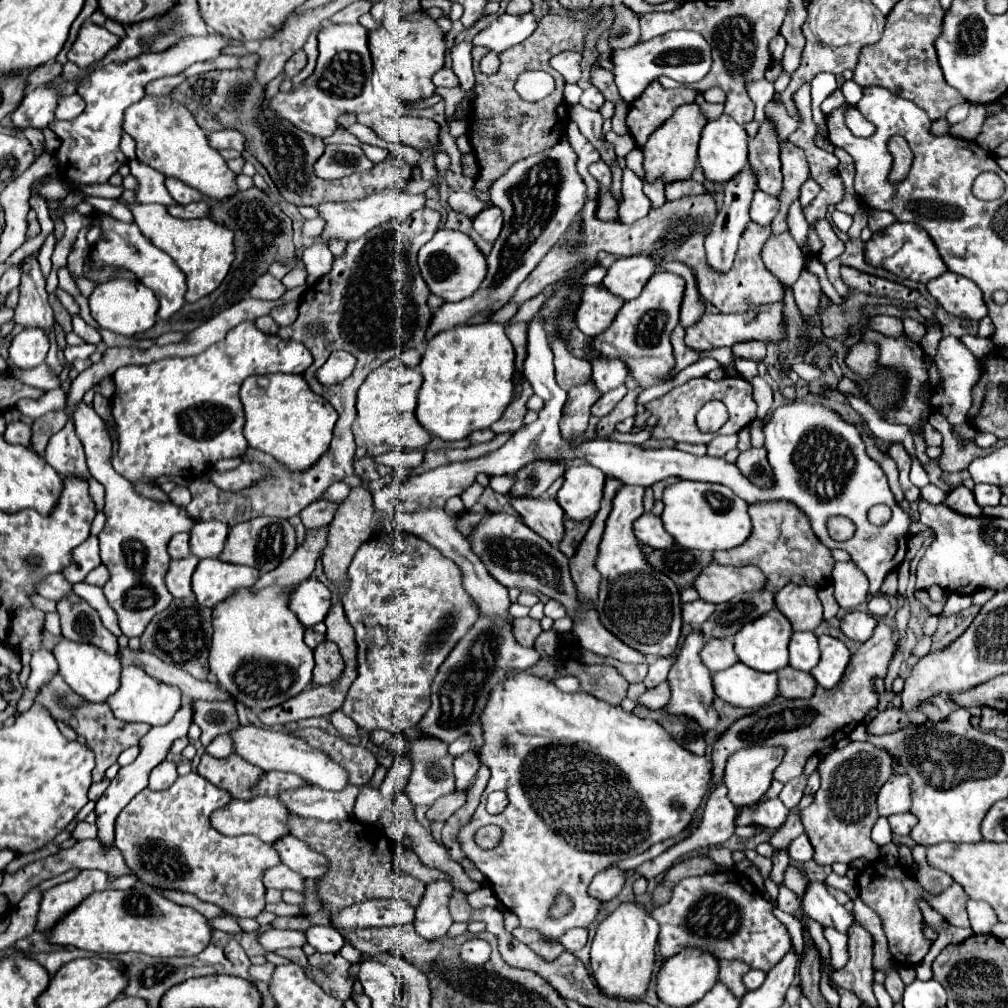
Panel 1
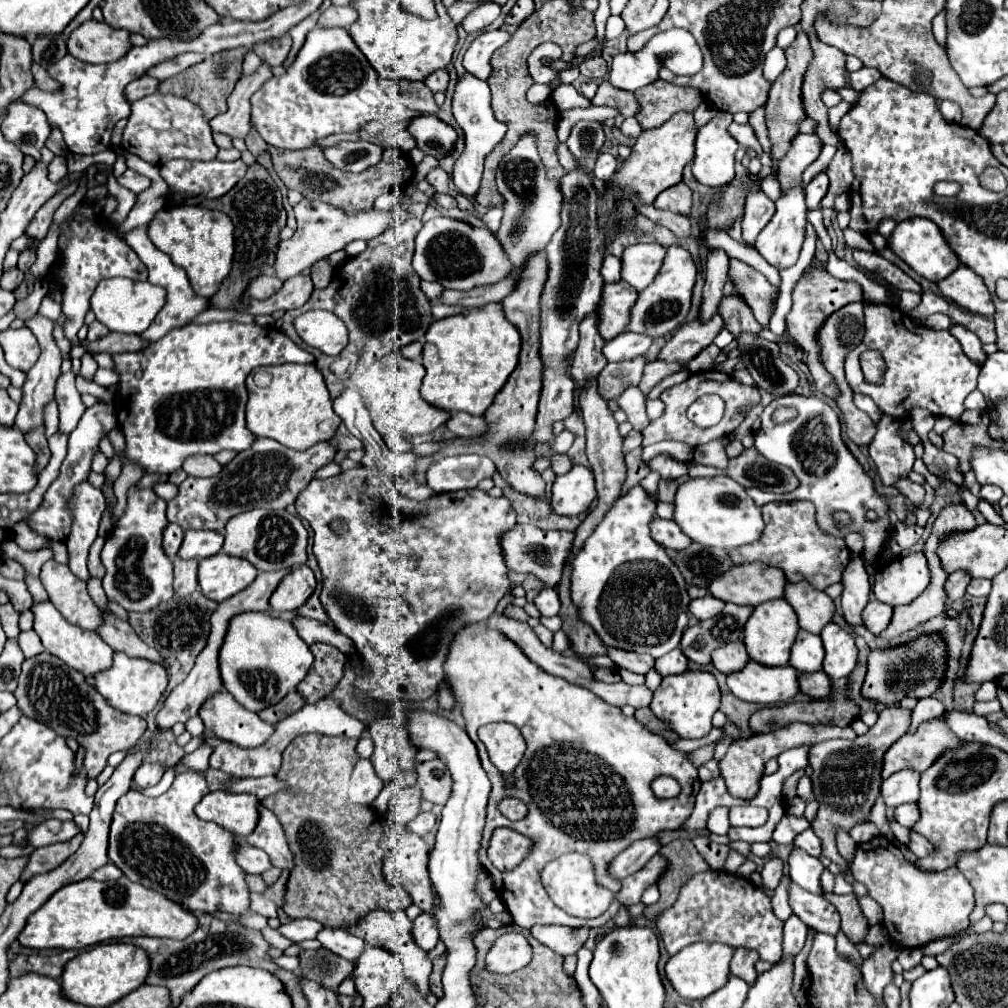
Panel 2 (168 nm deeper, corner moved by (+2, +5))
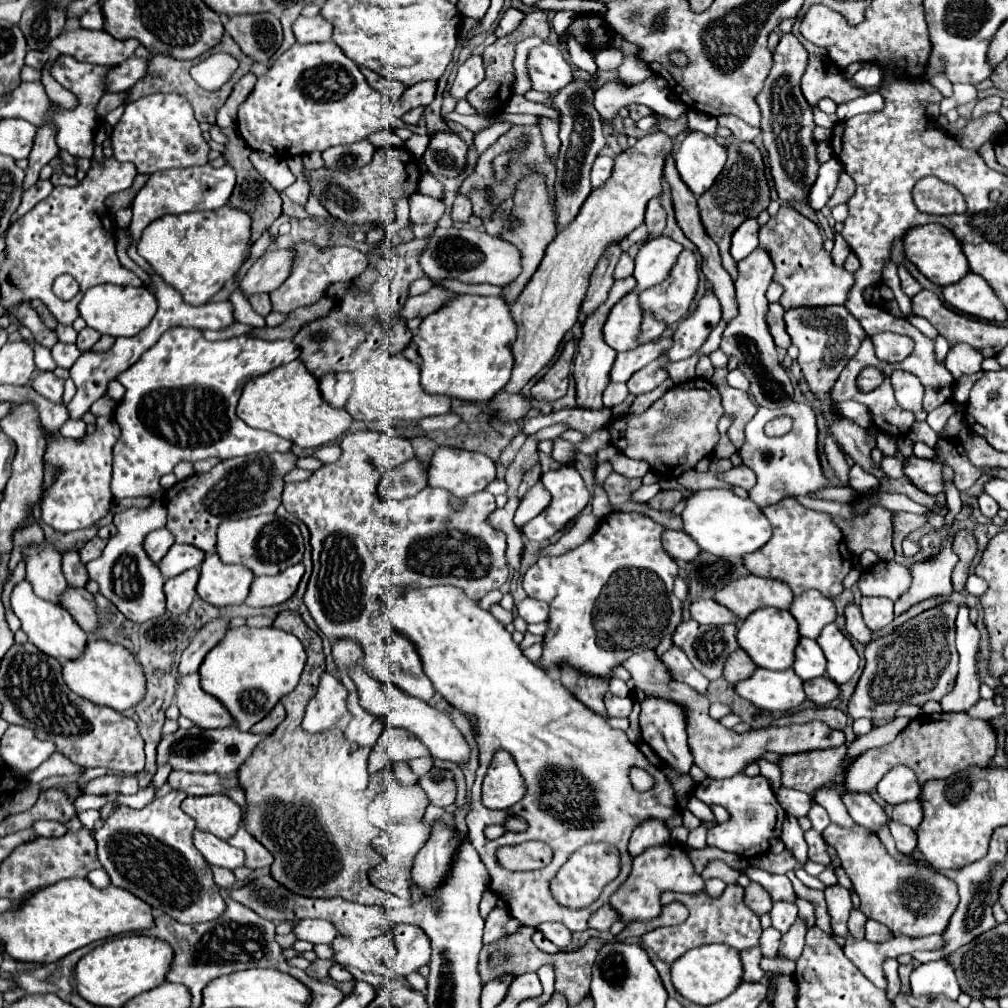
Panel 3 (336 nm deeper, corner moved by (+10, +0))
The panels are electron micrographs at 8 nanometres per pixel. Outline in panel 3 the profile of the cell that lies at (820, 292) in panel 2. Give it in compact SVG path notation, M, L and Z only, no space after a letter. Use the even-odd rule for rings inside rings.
M781 208L779 214L759 230L759 242L761 248L769 252L775 266L773 280L785 288L779 300L785 310L793 308L795 304L827 306L833 302L843 304L843 300L847 300L847 292L855 282L853 274L833 264L831 252L823 248L823 238L817 224L801 216L797 210Z

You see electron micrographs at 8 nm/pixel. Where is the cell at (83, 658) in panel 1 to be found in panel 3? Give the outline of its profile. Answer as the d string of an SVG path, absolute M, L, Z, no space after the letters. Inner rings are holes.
M21 580L13 588L11 606L15 616L21 620L21 630L27 634L29 642L33 642L41 652L55 656L57 660L73 660L75 656L79 656L79 652L83 652L87 644L87 634L79 628L79 624L75 624L73 616L63 606L35 596L27 580Z

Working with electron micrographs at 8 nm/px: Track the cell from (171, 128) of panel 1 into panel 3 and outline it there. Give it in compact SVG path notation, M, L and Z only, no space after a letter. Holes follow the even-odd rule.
M149 94L129 102L125 114L111 132L111 148L119 162L133 162L141 174L207 164L209 152L209 144L201 136L193 108L181 94ZM189 144L195 146L195 152L189 152Z

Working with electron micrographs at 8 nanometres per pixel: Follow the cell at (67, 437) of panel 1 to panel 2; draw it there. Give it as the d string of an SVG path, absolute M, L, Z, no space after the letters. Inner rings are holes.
M61 373L57 379L55 399L59 403L59 433L71 433L75 431L79 419L83 417L85 405L81 401L79 391L75 389L75 373Z

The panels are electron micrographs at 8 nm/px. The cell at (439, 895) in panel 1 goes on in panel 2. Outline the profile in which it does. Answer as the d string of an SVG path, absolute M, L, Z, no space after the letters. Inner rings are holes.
M421 913L413 921L411 933L413 933L413 939L419 947L423 947L425 951L431 951L437 945L437 939L439 939L439 929L437 929L435 917L431 917L429 913Z

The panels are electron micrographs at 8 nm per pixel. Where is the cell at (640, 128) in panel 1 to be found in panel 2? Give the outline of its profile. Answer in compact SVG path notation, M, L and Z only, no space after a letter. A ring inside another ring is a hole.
M657 79L649 87L635 91L635 99L641 107L635 119L643 129L651 129L663 125L679 111L693 113L701 105L703 95L695 87L677 87Z

